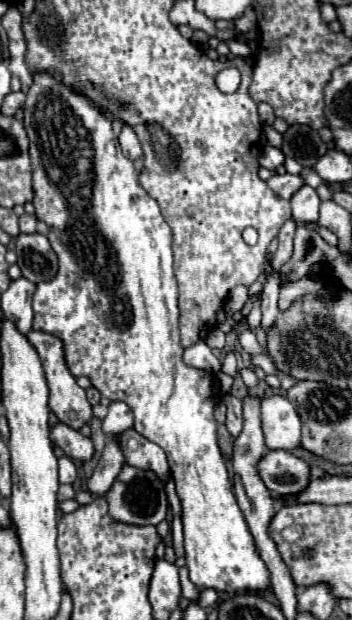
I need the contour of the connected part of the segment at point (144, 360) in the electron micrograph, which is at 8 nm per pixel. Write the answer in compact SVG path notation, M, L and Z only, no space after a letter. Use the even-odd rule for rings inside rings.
M33 75L33 85L27 93L23 113L25 113L25 129L27 129L27 135L31 139L29 155L31 155L31 163L33 163L33 191L35 191L33 205L37 211L37 219L41 219L49 227L47 239L59 257L57 277L51 281L39 283L37 291L33 295L33 311L35 311L33 329L39 329L39 331L45 331L45 333L51 333L51 335L57 335L59 339L63 339L65 359L67 359L69 371L75 377L85 375L91 379L93 387L101 393L101 405L107 407L111 401L127 403L133 411L133 417L135 417L135 431L141 433L143 437L147 437L149 441L157 443L165 451L165 455L169 459L171 475L173 475L175 485L177 485L177 495L181 499L181 509L183 509L181 519L183 519L183 533L185 533L185 561L187 561L191 583L199 591L215 589L215 591L237 591L237 593L239 591L263 593L263 591L271 589L271 573L269 573L265 561L261 559L261 555L255 547L255 539L253 539L253 535L245 523L245 517L237 505L237 499L235 499L235 493L233 493L233 487L229 481L229 473L227 473L225 461L223 461L219 445L217 445L217 425L213 419L213 409L215 409L219 395L215 391L215 377L209 371L187 367L183 363L183 357L181 357L183 347L179 343L179 309L177 309L177 283L175 283L175 275L173 275L173 233L171 233L171 227L163 219L157 201L151 199L147 195L147 191L139 185L139 181L137 181L139 175L137 175L133 163L119 149L117 137L111 129L111 121L89 99L71 91L65 83L55 81L49 75Z

